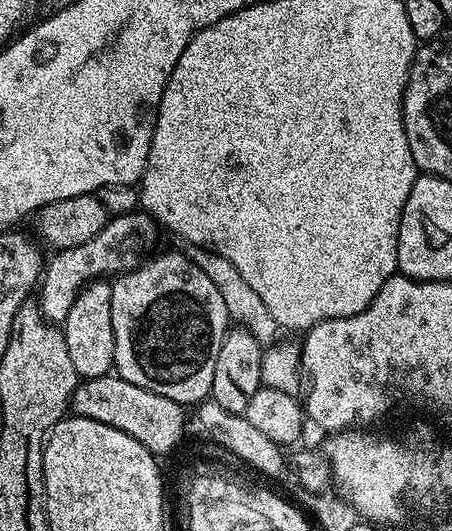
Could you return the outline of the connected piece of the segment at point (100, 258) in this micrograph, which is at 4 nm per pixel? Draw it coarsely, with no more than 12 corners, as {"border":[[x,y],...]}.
{"border":[[147,212],[113,215],[62,248],[38,281],[45,321],[63,325],[80,289],[139,268],[155,249]]}

